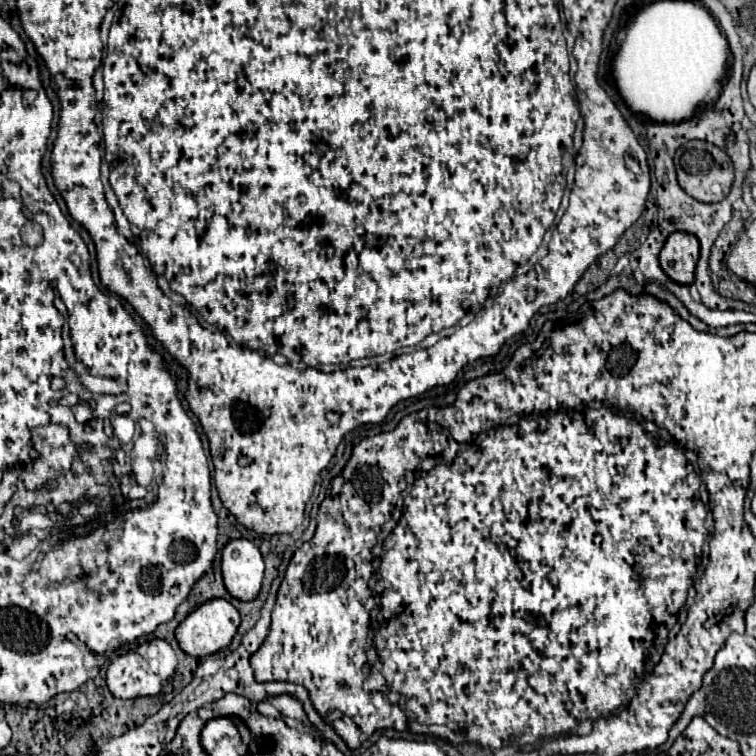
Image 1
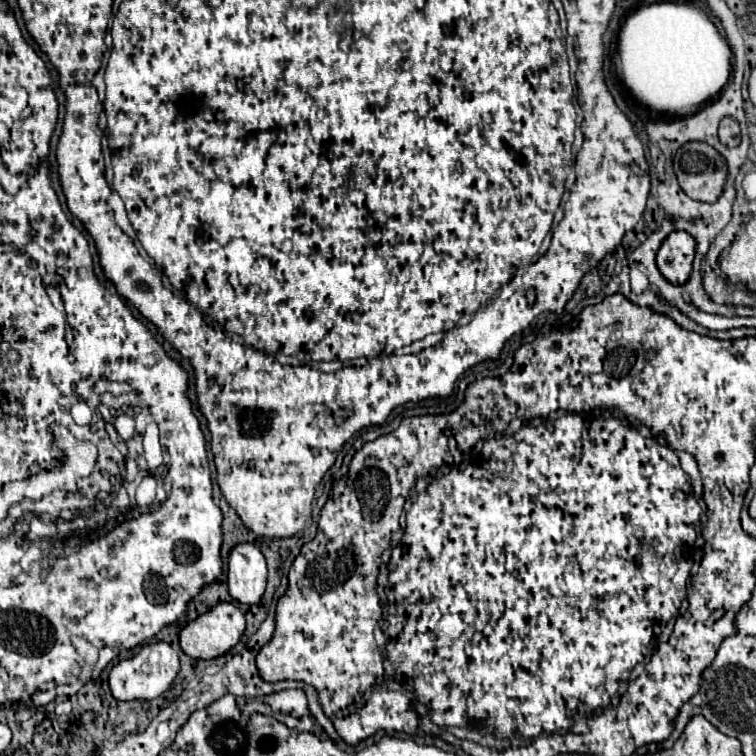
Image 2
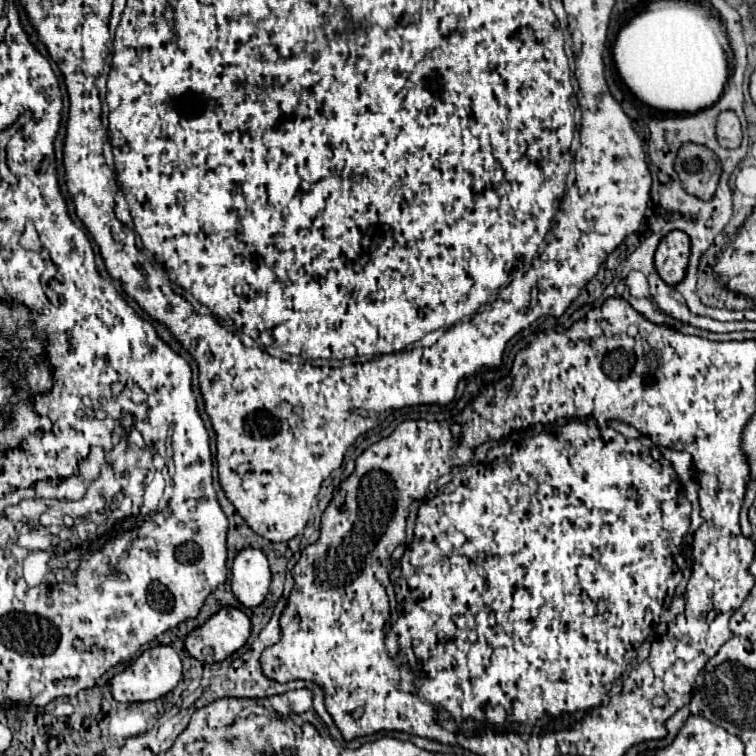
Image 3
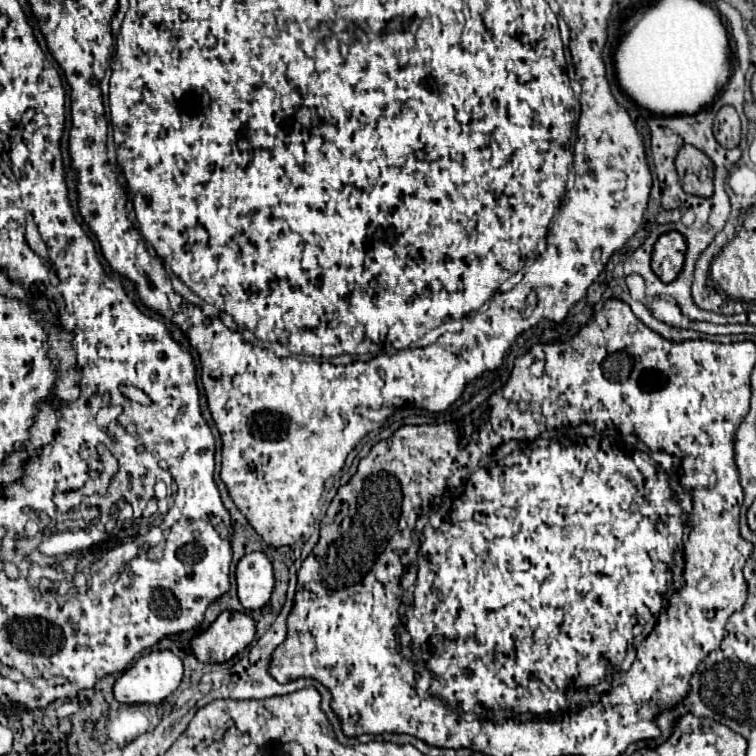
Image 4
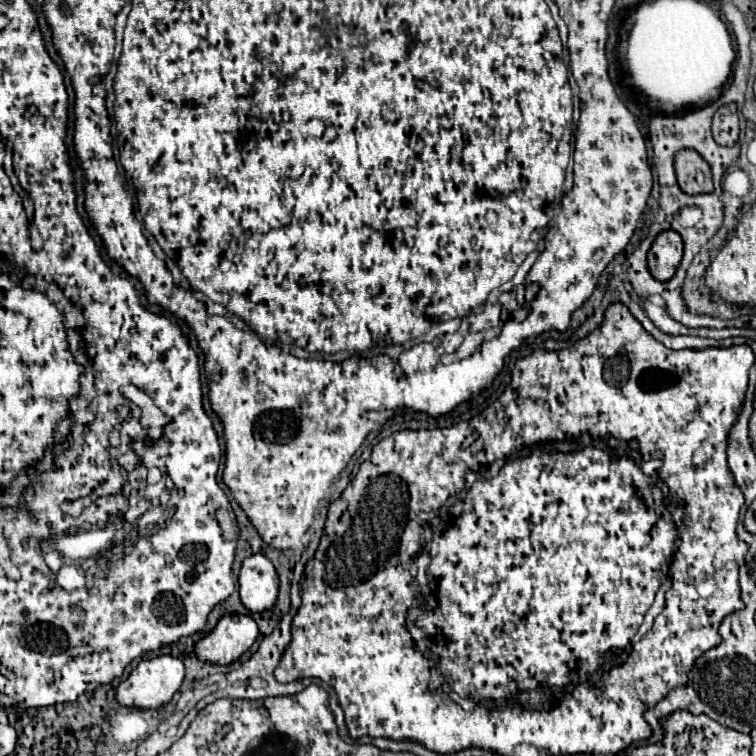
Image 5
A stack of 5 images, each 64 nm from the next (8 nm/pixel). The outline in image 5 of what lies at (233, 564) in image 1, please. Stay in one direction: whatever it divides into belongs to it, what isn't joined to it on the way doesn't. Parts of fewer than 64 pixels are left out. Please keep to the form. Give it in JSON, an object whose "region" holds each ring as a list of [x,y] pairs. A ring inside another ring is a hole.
{"region":[[[252,554],[242,562],[240,600],[250,612],[264,612],[276,604],[278,574],[264,554]]]}

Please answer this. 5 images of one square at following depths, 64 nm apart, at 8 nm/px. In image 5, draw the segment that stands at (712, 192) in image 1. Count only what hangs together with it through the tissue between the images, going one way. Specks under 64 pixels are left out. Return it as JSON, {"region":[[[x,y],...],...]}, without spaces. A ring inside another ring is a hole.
{"region":[[[692,148],[680,150],[674,158],[674,168],[678,184],[686,194],[710,194],[712,192],[712,172],[708,162]]]}

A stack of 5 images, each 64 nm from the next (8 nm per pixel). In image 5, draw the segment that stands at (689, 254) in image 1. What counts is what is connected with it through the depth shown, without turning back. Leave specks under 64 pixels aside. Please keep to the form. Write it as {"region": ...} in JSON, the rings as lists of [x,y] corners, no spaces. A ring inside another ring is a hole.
{"region":[[[666,230],[658,234],[648,254],[648,268],[652,276],[660,282],[668,282],[682,260],[682,250],[684,250],[684,244],[678,232]]]}

